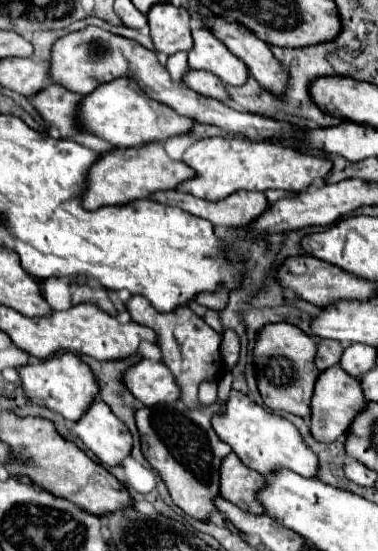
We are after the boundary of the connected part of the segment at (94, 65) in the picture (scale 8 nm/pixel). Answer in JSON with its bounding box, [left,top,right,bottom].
[50,27,292,139]

